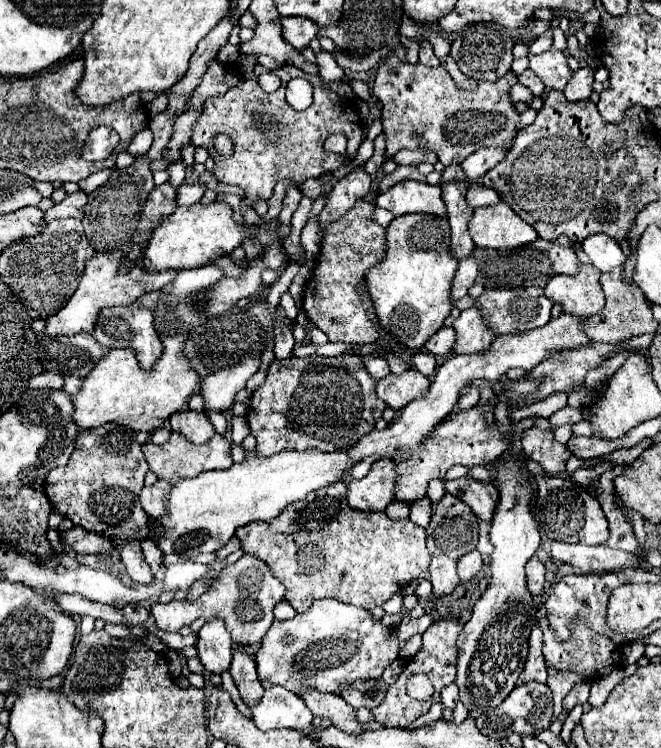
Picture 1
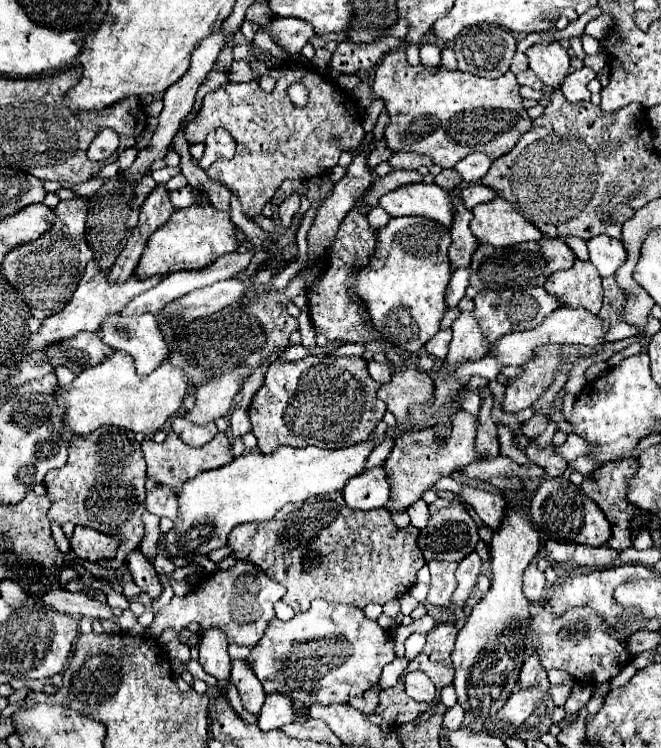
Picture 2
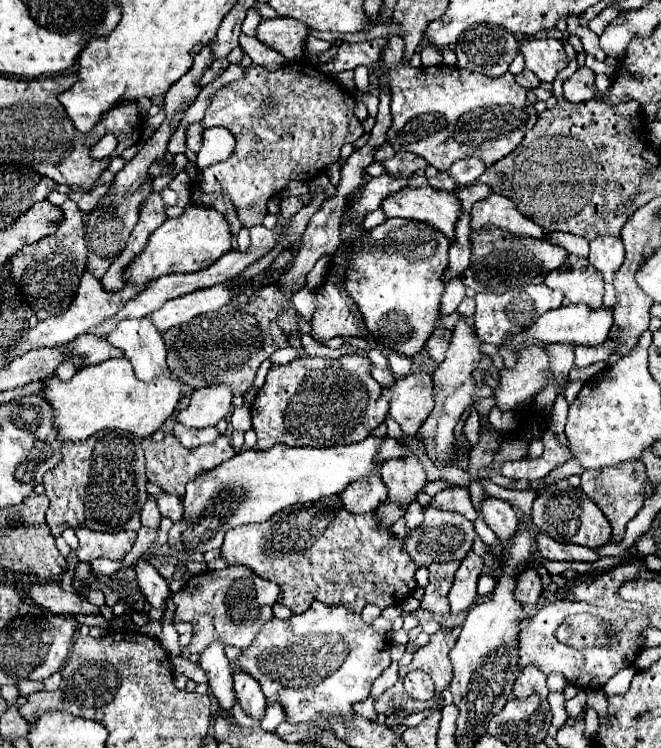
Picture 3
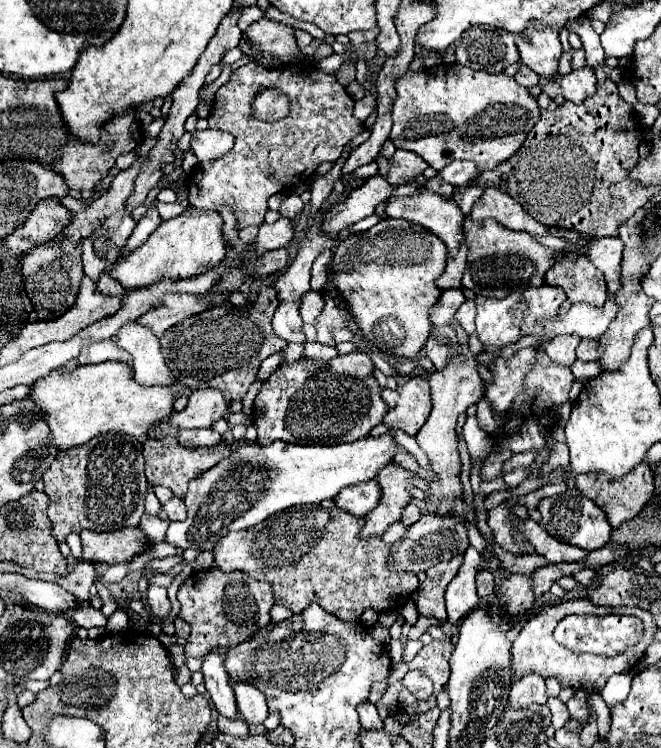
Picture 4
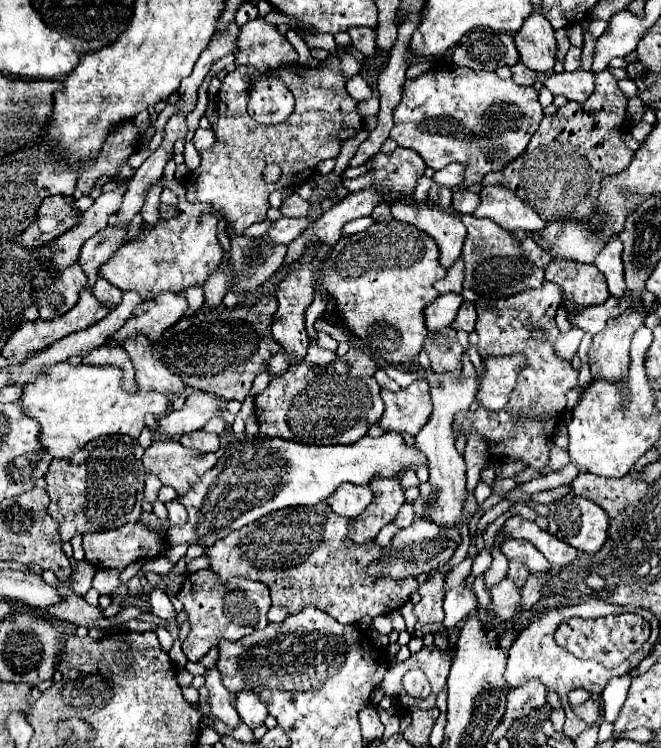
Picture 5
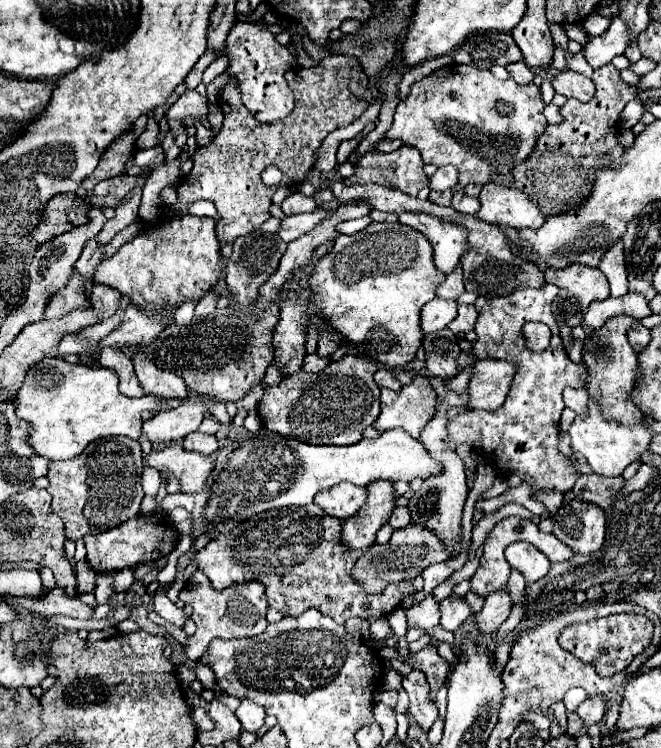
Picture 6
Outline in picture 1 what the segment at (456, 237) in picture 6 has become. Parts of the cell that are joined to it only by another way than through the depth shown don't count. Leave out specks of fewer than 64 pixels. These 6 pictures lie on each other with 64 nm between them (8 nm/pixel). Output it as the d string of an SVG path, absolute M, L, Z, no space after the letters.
M406 180L380 194L376 198L376 204L384 210L390 210L394 216L422 212L446 218L446 204L442 202L442 188L438 184L432 186L426 182Z

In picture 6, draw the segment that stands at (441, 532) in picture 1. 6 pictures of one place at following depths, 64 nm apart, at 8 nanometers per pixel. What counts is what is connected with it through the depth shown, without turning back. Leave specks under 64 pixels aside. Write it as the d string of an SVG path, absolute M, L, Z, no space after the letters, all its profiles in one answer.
M406 526L402 530L394 530L388 544L370 546L354 564L352 576L356 582L362 584L362 590L366 594L382 594L388 584L400 582L400 580L412 580L418 574L422 574L422 570L428 568L430 564L444 562L446 558L448 558L448 552L444 550L444 546L436 536L432 536L428 530Z

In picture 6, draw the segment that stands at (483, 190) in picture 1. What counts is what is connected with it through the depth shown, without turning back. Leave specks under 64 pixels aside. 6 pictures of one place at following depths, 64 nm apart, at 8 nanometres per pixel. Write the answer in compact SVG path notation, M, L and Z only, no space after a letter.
M458 188L458 190L454 190L452 208L458 210L458 212L462 212L462 214L474 214L476 210L480 210L480 202L478 202L478 198L466 196L466 194Z

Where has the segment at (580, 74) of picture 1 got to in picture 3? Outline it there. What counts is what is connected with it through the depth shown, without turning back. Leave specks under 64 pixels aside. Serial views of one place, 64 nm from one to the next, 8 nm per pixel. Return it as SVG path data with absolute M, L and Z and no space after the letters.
M588 66L578 68L570 78L564 80L564 98L578 104L596 96L594 72Z

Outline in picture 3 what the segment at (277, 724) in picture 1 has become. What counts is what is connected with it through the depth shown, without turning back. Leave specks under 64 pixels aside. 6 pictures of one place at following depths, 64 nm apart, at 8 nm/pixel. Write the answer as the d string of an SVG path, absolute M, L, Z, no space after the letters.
M268 706L268 708L266 708L266 716L262 718L260 724L262 724L264 730L274 732L280 722L284 722L284 710L282 710L280 706Z

